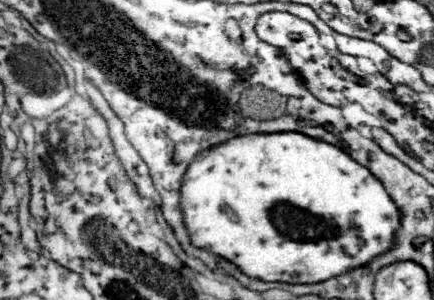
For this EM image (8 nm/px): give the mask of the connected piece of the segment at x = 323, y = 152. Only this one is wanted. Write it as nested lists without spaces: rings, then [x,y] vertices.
[[[273,132],[273,134],[239,134],[229,138],[229,142],[219,142],[203,152],[201,158],[195,158],[189,164],[189,170],[181,176],[181,212],[185,218],[185,230],[193,246],[209,250],[231,264],[235,264],[243,274],[251,278],[259,278],[263,282],[289,282],[289,284],[311,284],[323,282],[333,276],[343,274],[349,268],[365,266],[375,256],[387,252],[393,244],[395,230],[399,226],[399,210],[395,202],[385,192],[383,184],[361,164],[357,164],[347,152],[341,148],[327,144],[317,138],[309,138],[301,132]]]

